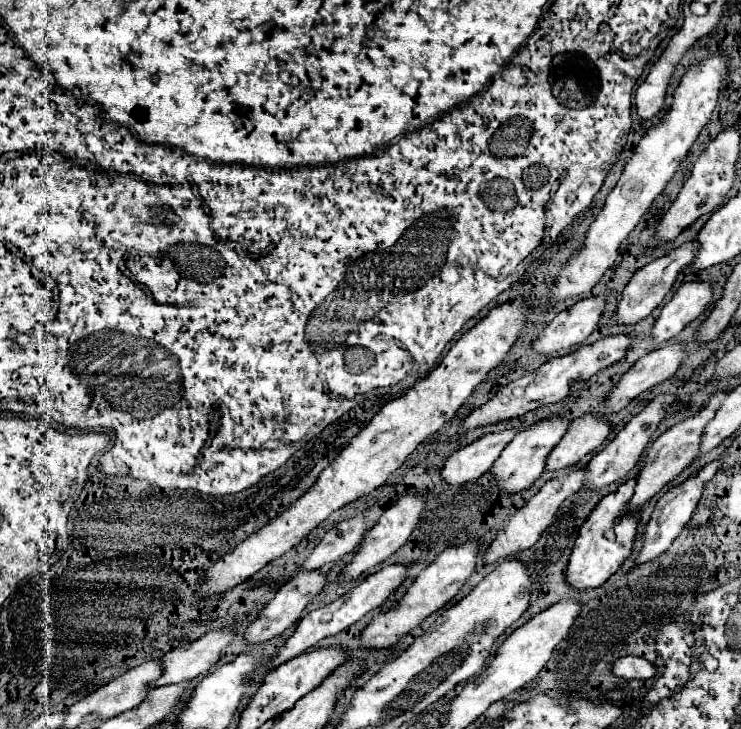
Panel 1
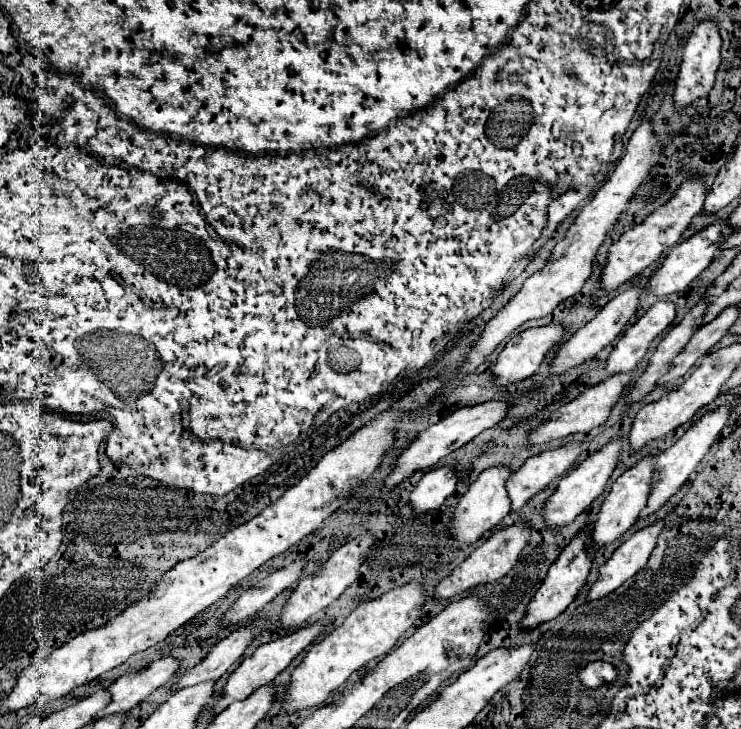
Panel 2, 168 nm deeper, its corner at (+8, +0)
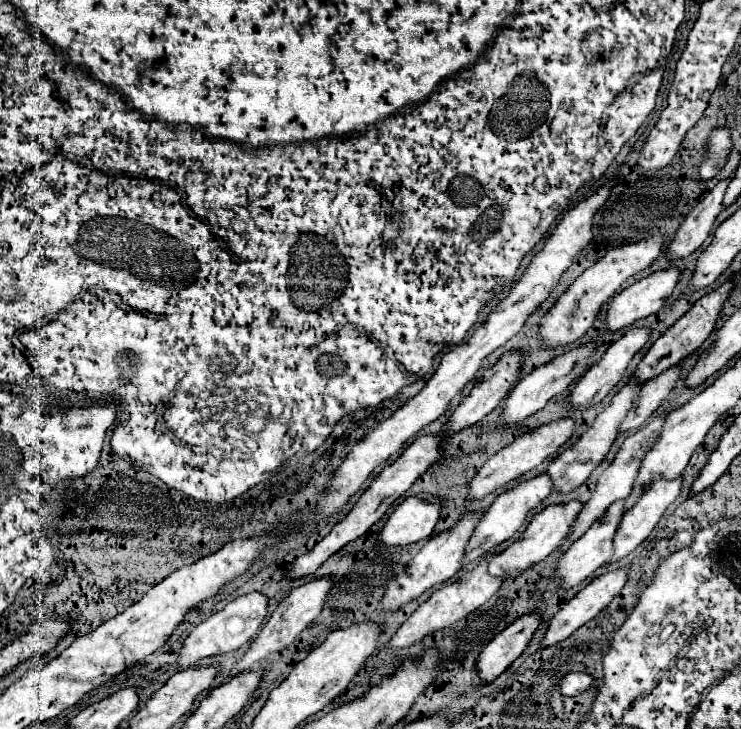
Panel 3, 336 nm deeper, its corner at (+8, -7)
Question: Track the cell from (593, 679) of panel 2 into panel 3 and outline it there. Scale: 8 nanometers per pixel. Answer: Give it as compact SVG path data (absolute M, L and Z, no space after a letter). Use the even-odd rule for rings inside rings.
M567 673L563 681L559 683L559 693L561 695L579 695L591 687L593 679L585 673Z

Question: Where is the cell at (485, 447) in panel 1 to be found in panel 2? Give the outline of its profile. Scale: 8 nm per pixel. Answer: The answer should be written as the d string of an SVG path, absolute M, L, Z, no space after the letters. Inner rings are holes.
M441 466L435 470L429 470L411 492L411 506L415 512L431 512L437 510L449 494L455 492L459 474L451 466Z

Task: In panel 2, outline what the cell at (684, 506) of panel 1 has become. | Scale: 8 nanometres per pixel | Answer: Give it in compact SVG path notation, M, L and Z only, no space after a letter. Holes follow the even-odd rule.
M657 520L655 524L637 530L629 540L625 540L613 552L613 556L599 568L599 580L591 586L587 598L597 600L597 598L613 592L627 580L627 576L633 576L635 572L645 568L663 526L665 526L665 522Z

